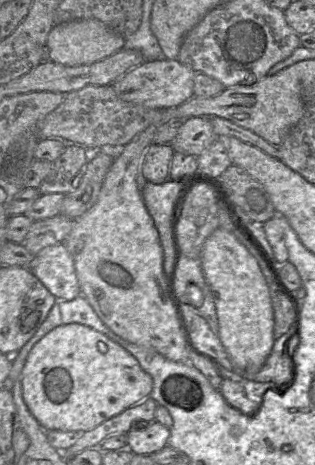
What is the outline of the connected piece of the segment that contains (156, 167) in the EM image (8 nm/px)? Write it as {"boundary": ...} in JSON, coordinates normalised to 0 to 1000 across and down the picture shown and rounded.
{"boundary":[[[483,308],[467,320],[451,372],[470,391],[511,396],[540,387],[540,355],[556,325],[540,310]]]}

